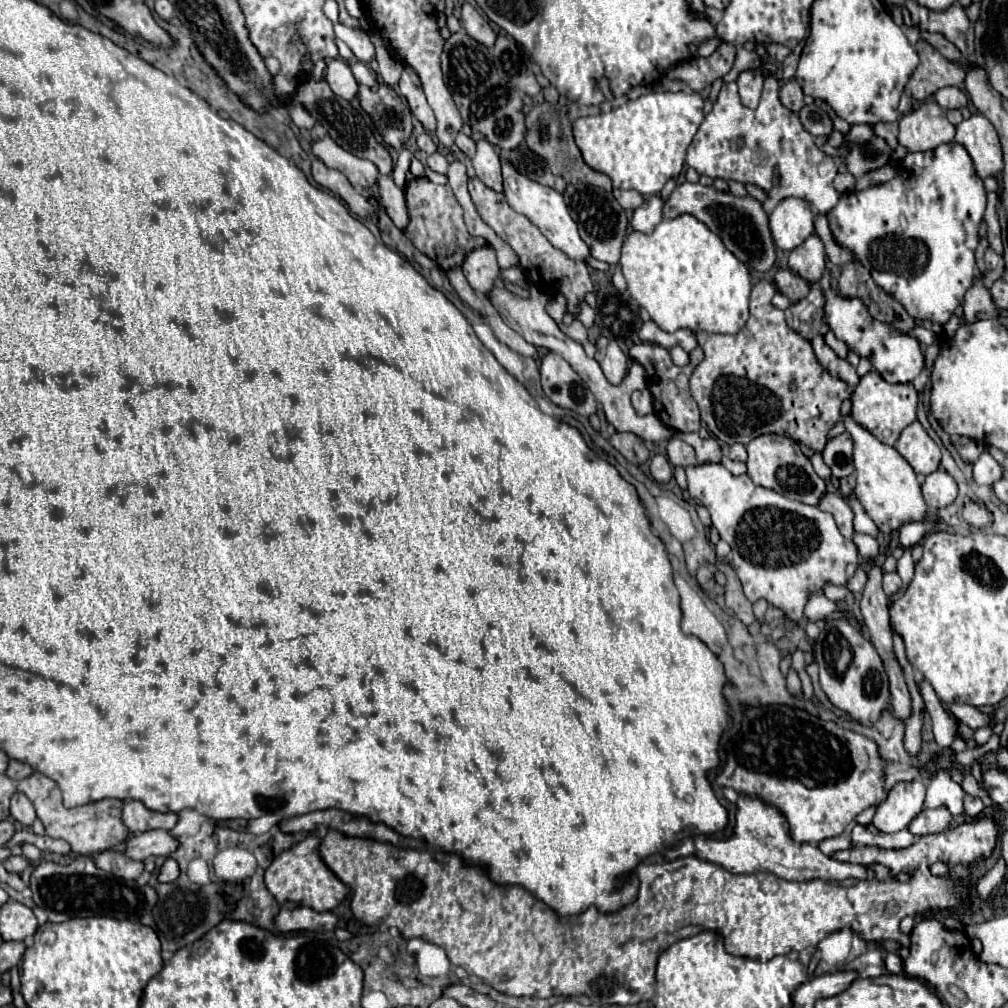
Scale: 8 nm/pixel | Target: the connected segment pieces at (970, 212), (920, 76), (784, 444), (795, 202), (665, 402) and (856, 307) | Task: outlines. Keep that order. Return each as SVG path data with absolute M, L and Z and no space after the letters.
M948 142L926 152L908 152L894 180L866 190L844 192L826 218L834 242L848 248L856 262L870 272L874 282L886 294L894 296L894 300L898 300L912 318L946 324L974 282L974 250L980 242L978 228L984 220L984 210L986 188L974 170L970 154L958 142Z
M918 40L914 48L920 56L920 64L910 76L908 90L916 100L926 100L944 86L962 86L966 74L958 64L946 60L924 40Z
M762 434L754 438L748 446L748 476L754 484L770 488L790 500L798 500L804 504L818 504L822 494L826 492L824 480L814 472L810 460L800 452L798 444L786 436Z
M786 198L770 214L770 230L780 250L794 250L814 234L814 212L806 200Z
M638 344L630 348L630 356L644 366L646 370L646 382L648 388L654 396L654 414L670 428L678 430L678 432L698 432L700 430L700 414L698 414L698 404L690 394L690 386L688 386L688 378L694 372L694 368L700 364L702 360L702 350L696 348L694 352L690 352L690 364L680 368L674 366L670 360L670 354L666 348L658 346L658 344Z
M828 290L826 296L826 324L830 330L846 342L858 356L864 356L872 362L874 370L886 380L886 382L912 382L922 370L924 370L924 354L920 350L920 344L910 334L896 332L890 324L874 320L862 300L858 298L842 298L838 292Z

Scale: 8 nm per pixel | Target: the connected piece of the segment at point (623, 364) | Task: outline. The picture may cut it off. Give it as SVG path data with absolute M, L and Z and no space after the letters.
M604 336L598 338L596 348L598 348L596 360L598 360L604 376L612 384L620 384L622 378L626 376L626 370L628 370L628 358L626 358L626 354L620 350L620 346L614 340L608 340Z

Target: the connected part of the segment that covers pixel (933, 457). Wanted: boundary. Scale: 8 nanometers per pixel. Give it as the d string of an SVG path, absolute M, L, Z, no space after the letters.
M916 420L906 426L896 442L896 450L900 456L914 468L916 474L930 474L940 464L940 448L926 434L922 424Z

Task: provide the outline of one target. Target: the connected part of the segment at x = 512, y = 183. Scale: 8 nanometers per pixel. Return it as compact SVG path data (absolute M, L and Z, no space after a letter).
M504 156L500 158L500 162L502 162L502 178L504 178L504 196L506 196L508 204L516 212L524 214L534 226L538 226L540 232L548 238L548 242L554 248L562 250L566 256L570 256L574 260L584 260L590 254L590 250L582 242L582 238L578 236L578 226L572 220L570 212L566 210L566 204L564 204L562 194L556 192L556 190L552 190L552 188L546 188L546 186L542 186L542 184L526 178L526 176L522 176L512 164L506 164L506 158Z

